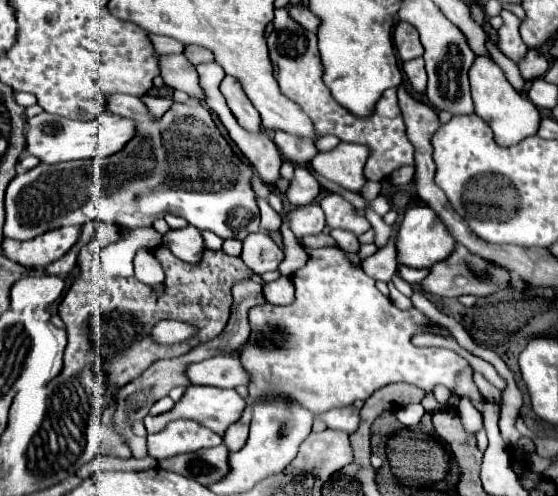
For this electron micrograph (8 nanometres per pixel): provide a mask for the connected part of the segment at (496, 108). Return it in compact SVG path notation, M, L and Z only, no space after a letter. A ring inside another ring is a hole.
M477 56L471 70L469 70L469 82L471 82L471 98L475 104L475 114L479 114L493 130L497 144L501 146L513 146L521 142L527 136L533 136L539 128L541 114L537 106L523 98L507 80L505 72L499 68L499 64L487 56Z

